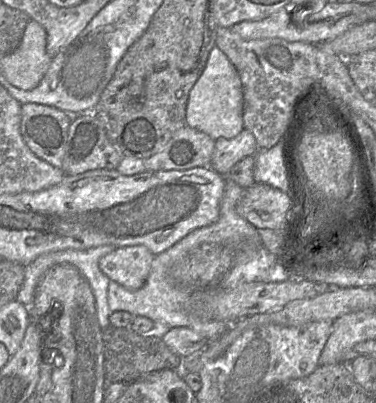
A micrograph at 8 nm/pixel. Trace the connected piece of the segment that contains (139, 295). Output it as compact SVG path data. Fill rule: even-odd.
M157 255L151 265L149 275L143 285L135 291L128 290L115 281L109 282L108 305L111 312L126 311L133 316L145 316L155 323L155 331L163 335L171 328L188 327L206 337L209 342L217 340L229 327L230 323L205 319L193 310L190 299L192 291L177 287L170 281L168 269L174 264L174 258Z

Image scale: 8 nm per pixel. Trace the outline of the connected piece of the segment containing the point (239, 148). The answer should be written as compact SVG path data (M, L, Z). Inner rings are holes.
M243 129L234 138L216 140L209 167L225 176L236 163L245 157L255 155L257 151L258 145L254 135L249 130Z

